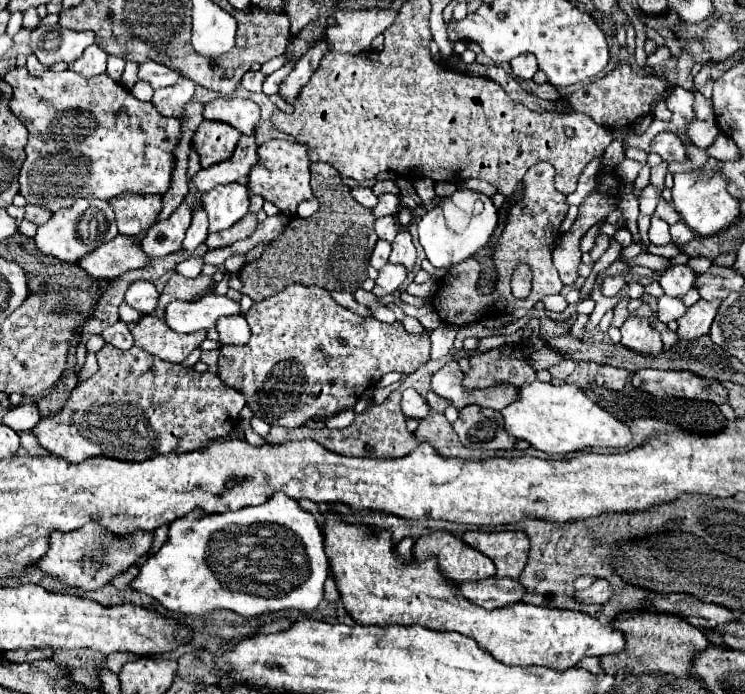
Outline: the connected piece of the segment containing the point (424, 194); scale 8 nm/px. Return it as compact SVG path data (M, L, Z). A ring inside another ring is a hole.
M416 178L413 186L424 204L429 204L436 197L435 182L430 178Z

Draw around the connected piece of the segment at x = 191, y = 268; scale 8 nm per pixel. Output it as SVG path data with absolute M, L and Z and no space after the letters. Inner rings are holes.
M191 256L191 258L187 258L185 262L177 264L175 270L177 270L181 276L185 276L185 278L197 278L197 276L201 274L201 270L203 270L203 260Z

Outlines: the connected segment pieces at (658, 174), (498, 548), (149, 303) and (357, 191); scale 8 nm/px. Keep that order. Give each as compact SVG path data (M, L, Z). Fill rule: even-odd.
M663 160L659 166L651 168L651 184L653 184L653 186L657 186L657 188L663 188L665 174L667 174L667 166L669 166L669 162L665 162L665 160Z
M471 530L463 534L463 542L467 542L471 548L479 550L487 558L493 560L497 572L495 578L513 578L517 580L519 574L523 572L527 560L529 560L529 536L525 532L481 532L481 530Z
M135 280L125 292L125 302L131 308L139 310L143 316L145 314L153 314L155 308L157 308L157 302L159 302L159 292L155 290L153 282Z
M357 186L351 190L351 196L365 208L373 208L377 204L377 196L373 194L371 188L365 188L365 186Z

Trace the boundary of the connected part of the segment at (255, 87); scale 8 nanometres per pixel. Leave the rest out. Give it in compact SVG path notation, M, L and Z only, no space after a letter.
M247 72L241 80L241 86L249 92L261 92L265 78L267 78L267 74L263 74L263 72Z

